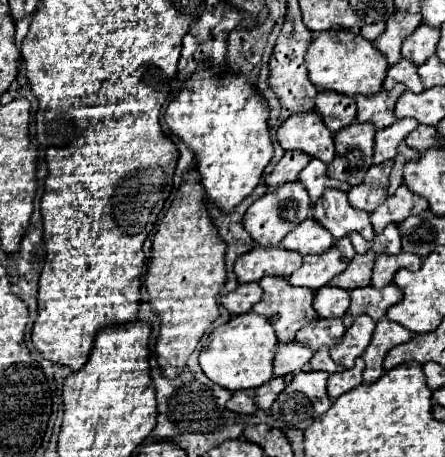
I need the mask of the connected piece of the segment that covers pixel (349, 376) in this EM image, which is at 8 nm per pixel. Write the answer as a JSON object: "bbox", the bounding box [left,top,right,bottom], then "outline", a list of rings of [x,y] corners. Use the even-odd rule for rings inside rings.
{"bbox":[328,357,364,399],"outline":[[[358,357],[352,369],[332,373],[332,375],[328,377],[328,395],[330,395],[332,399],[336,399],[336,397],[340,397],[342,393],[346,393],[346,391],[358,387],[358,385],[362,383],[362,371],[364,371],[364,361],[362,361],[362,357]]]}

